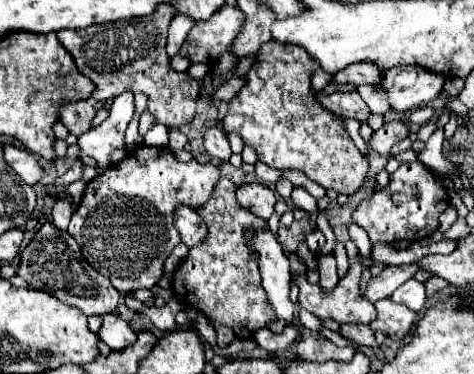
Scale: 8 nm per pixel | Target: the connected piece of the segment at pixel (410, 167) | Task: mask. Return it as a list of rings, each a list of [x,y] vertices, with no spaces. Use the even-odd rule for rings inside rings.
[[[403,162],[393,174],[391,182],[385,188],[375,190],[365,198],[353,212],[353,222],[361,226],[371,244],[385,242],[393,244],[399,240],[421,240],[431,236],[439,228],[439,216],[447,208],[449,194],[439,180],[421,164],[421,162]]]

